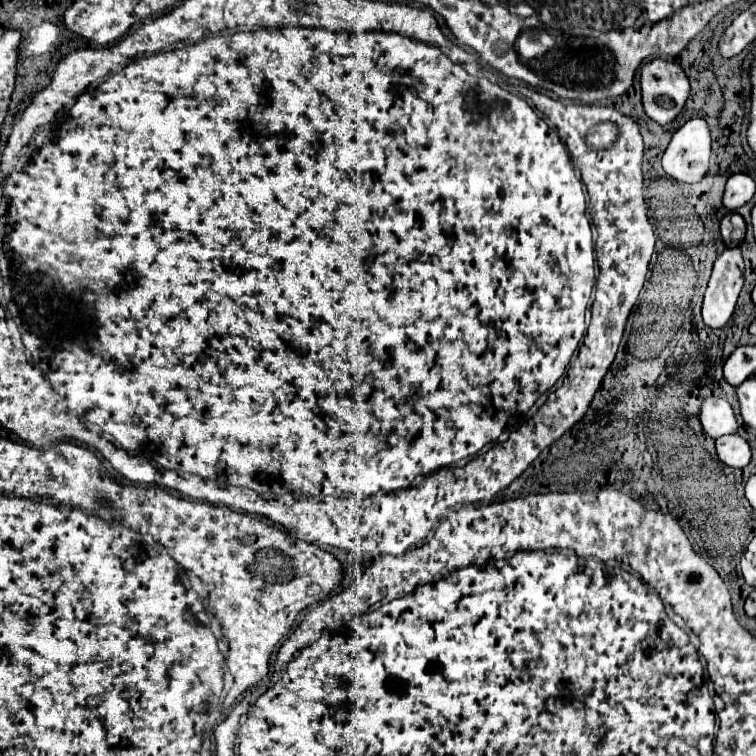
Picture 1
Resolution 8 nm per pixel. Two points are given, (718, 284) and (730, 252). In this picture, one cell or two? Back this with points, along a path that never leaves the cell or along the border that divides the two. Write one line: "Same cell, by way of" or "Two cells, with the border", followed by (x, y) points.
Same cell, by way of (729, 280)

